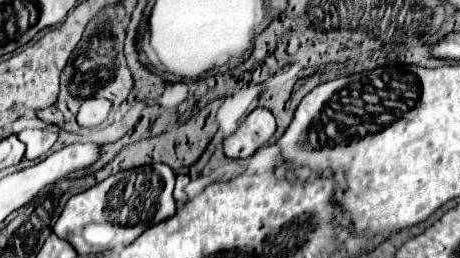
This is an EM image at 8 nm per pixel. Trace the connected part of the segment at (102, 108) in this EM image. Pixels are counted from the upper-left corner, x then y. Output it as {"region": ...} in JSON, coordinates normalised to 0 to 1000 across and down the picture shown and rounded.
{"region":[[[202,376],[198,391],[189,384],[189,391],[180,391],[180,407],[176,407],[176,422],[172,422],[172,438],[167,438],[167,477],[176,484],[176,492],[207,492],[207,484],[215,484],[215,477],[224,477],[228,469],[228,453],[233,453],[233,438],[237,438],[237,391],[228,391],[228,384],[220,384],[220,376]]]}

